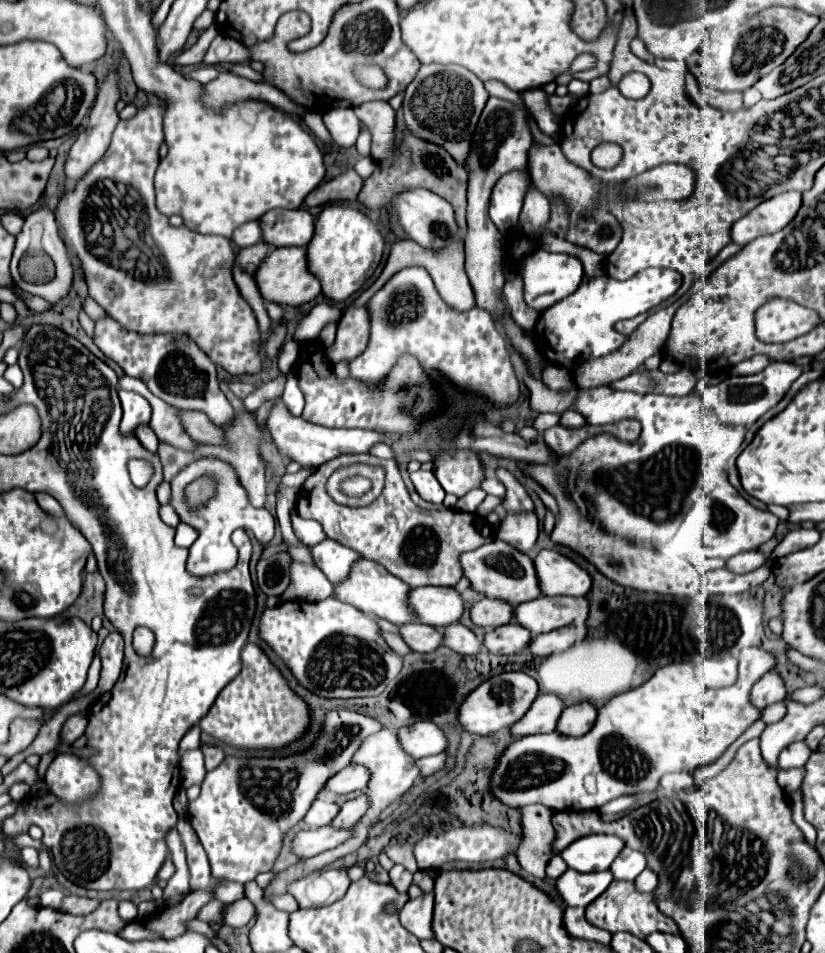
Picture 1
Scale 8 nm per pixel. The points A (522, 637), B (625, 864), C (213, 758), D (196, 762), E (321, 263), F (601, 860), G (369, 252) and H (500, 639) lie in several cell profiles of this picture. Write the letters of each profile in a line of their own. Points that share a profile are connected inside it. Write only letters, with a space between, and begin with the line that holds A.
A H
B
C
D
E G
F

